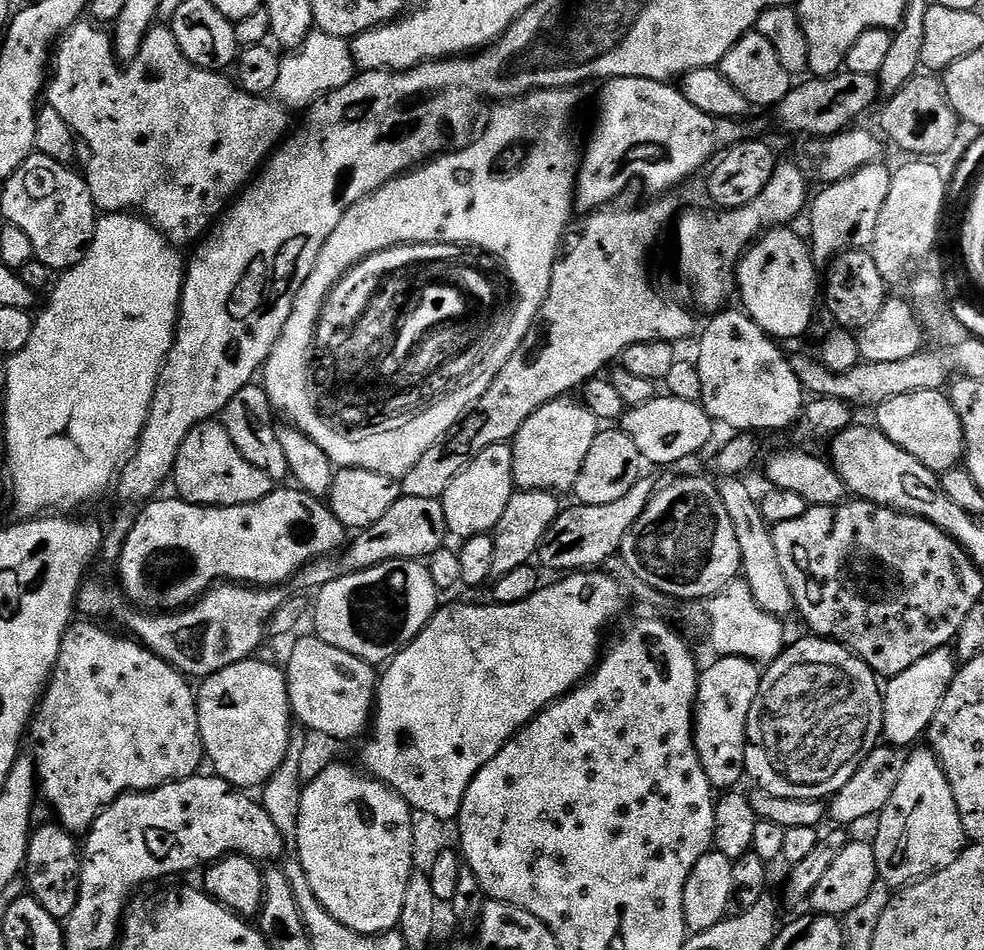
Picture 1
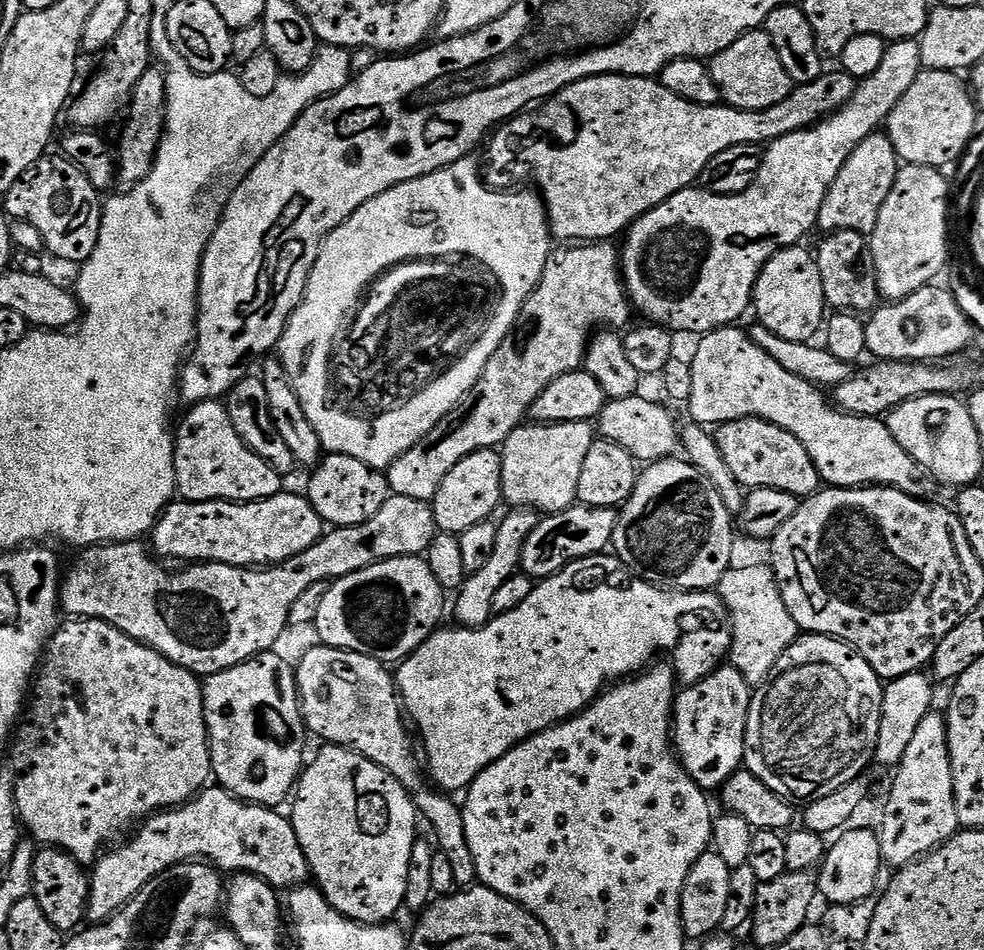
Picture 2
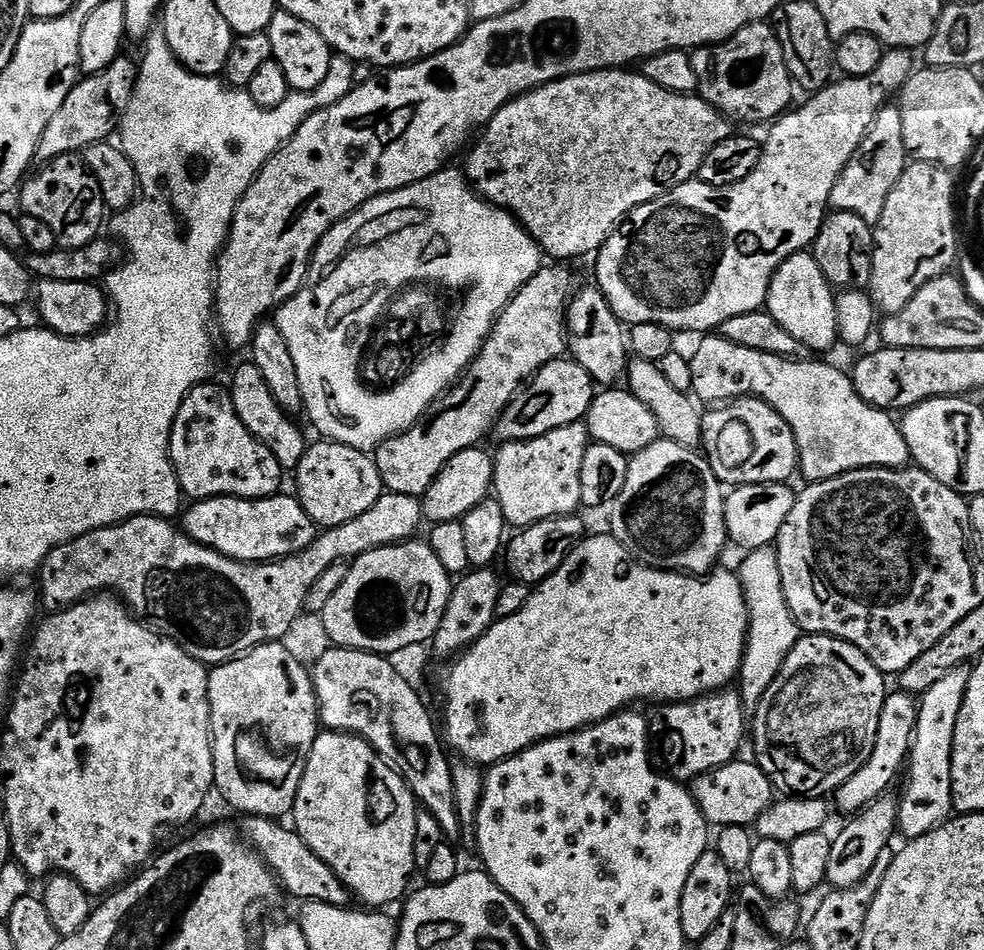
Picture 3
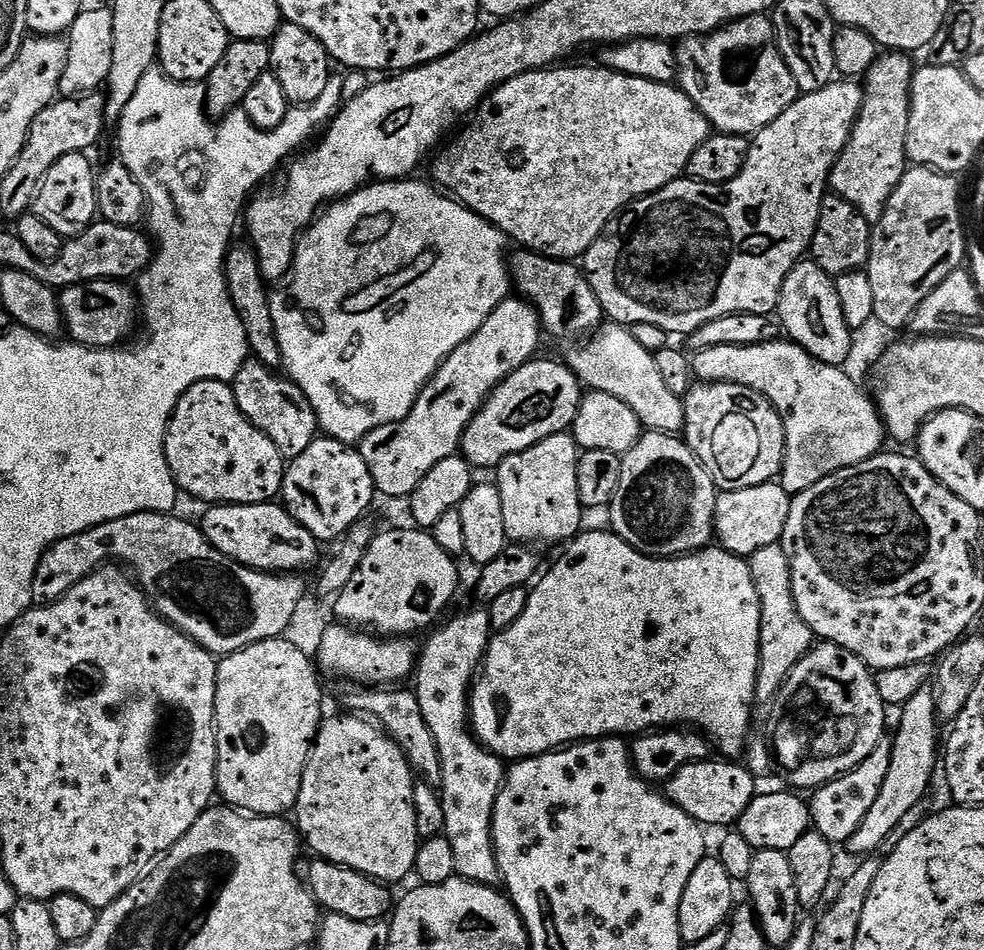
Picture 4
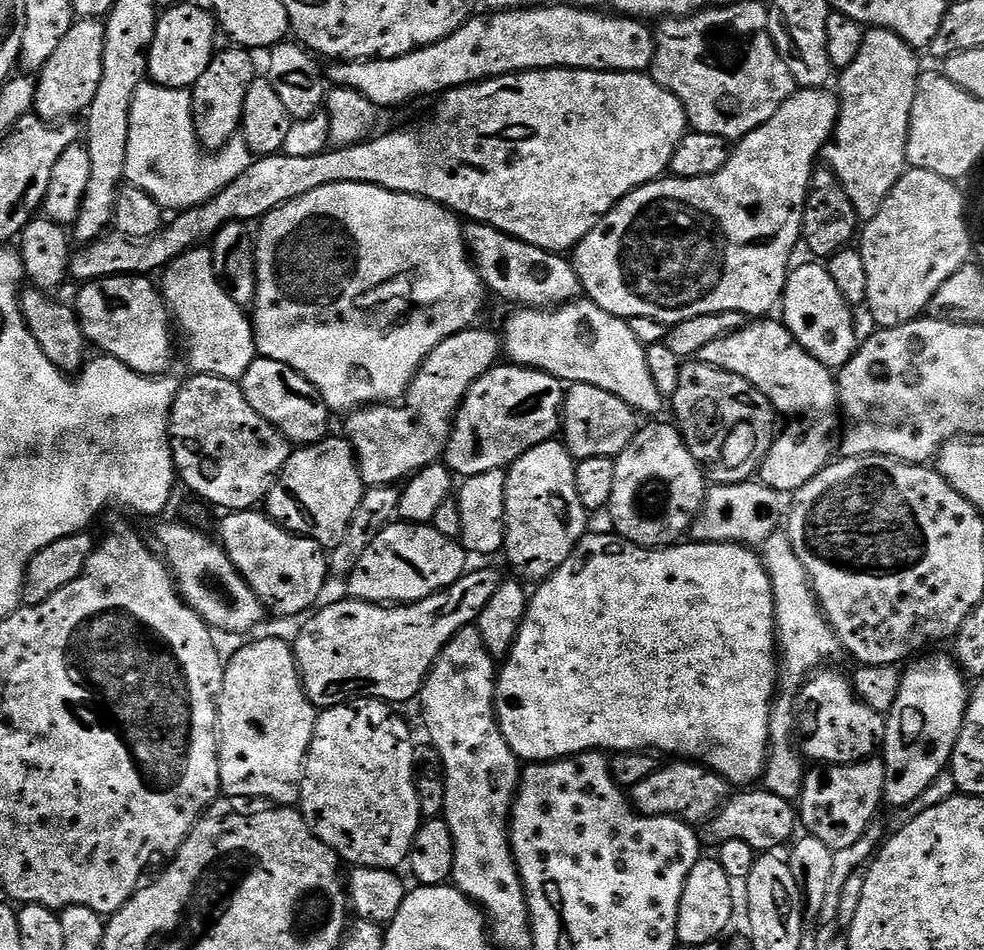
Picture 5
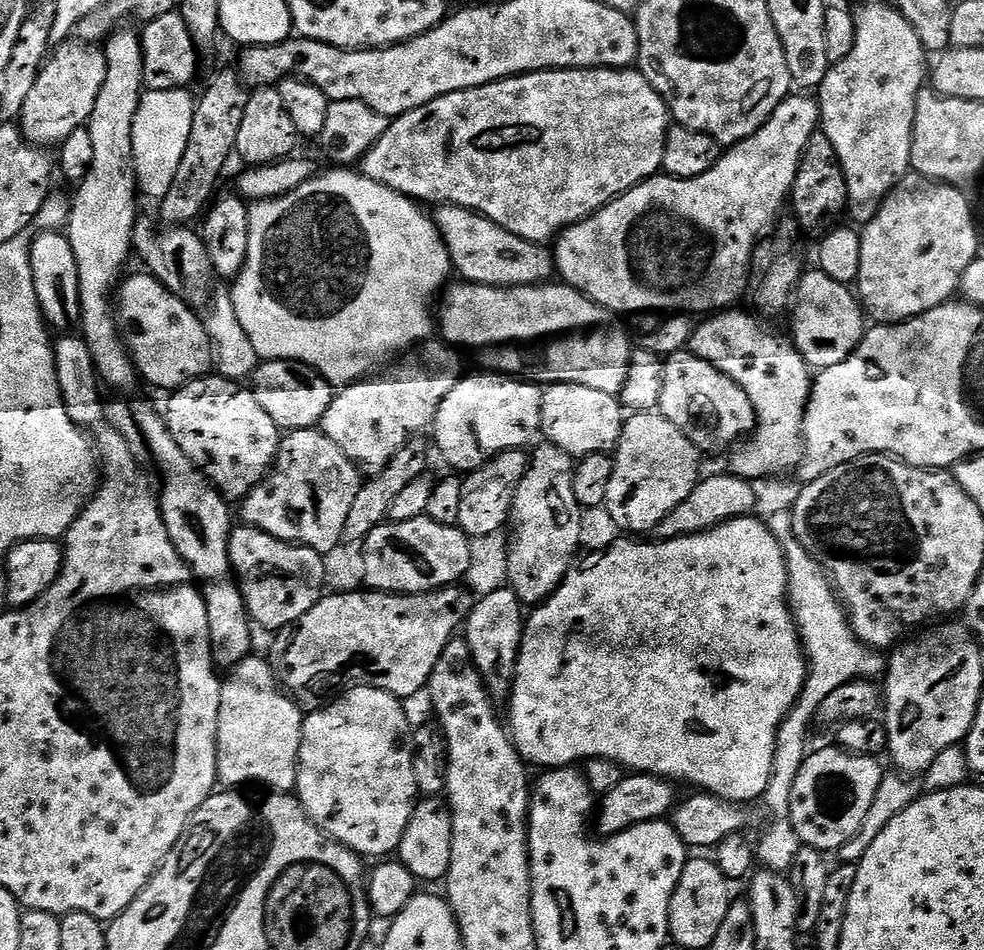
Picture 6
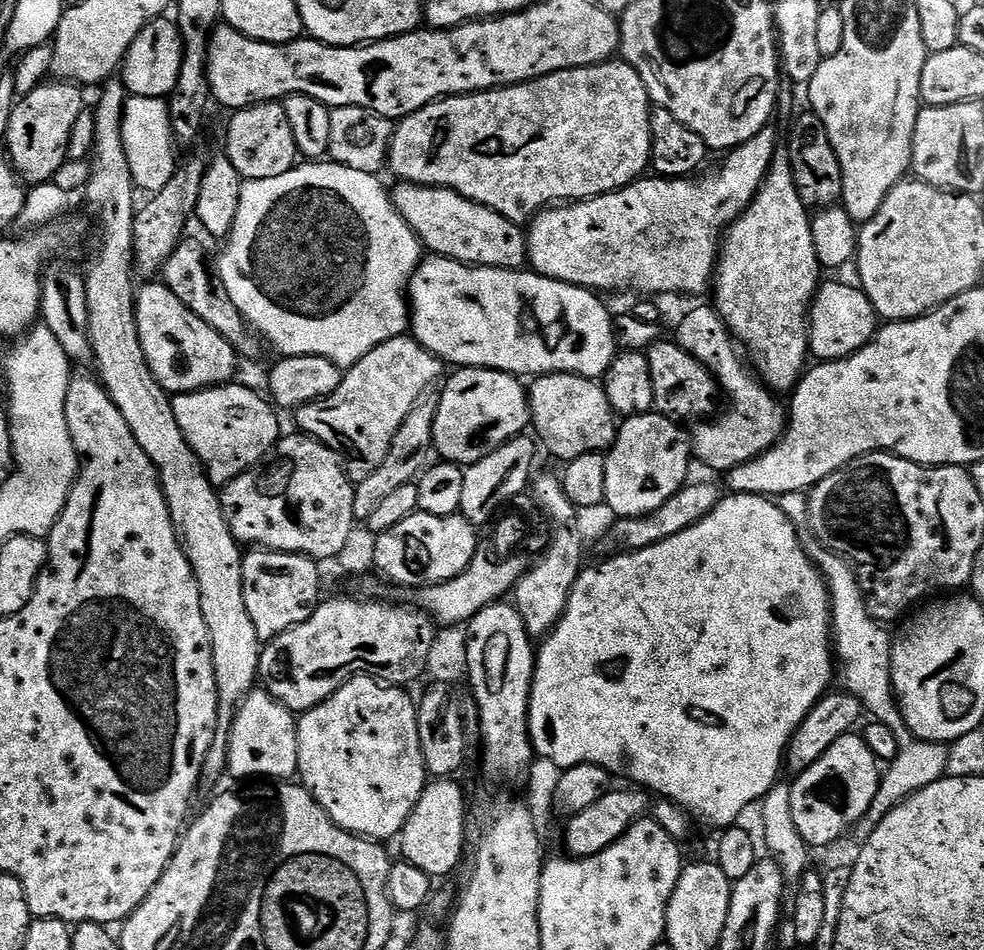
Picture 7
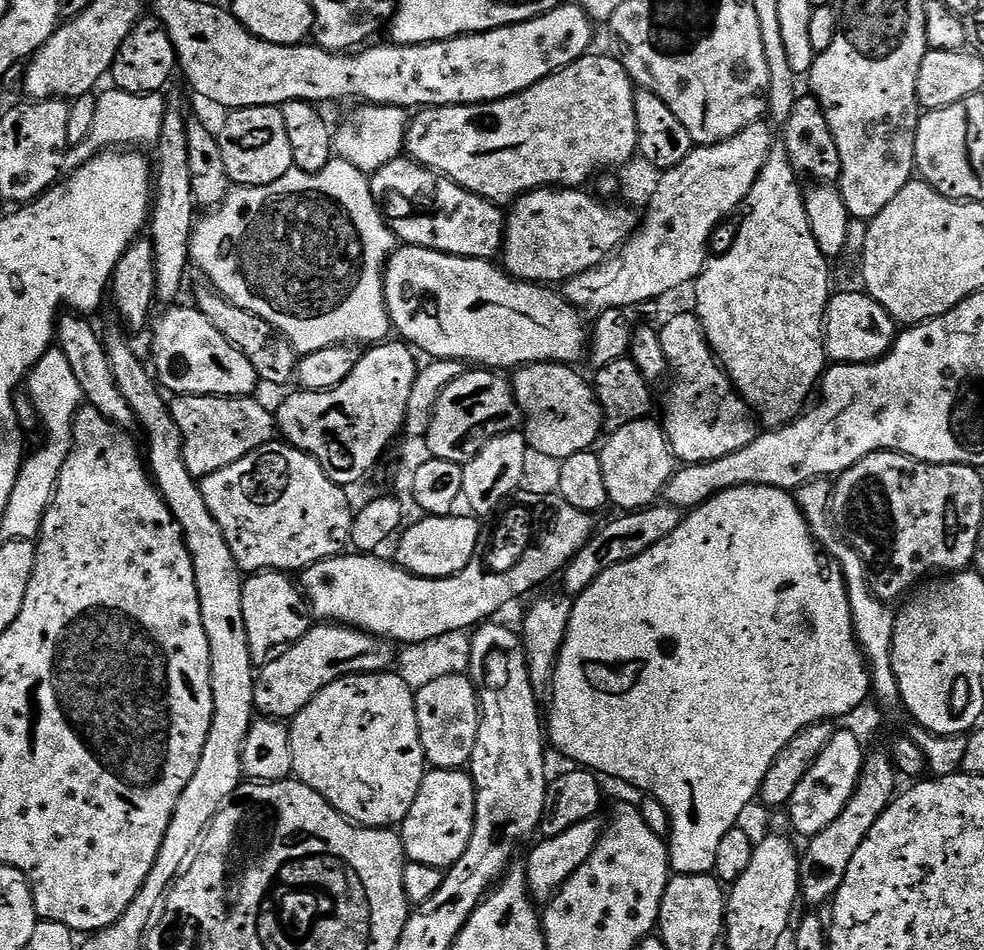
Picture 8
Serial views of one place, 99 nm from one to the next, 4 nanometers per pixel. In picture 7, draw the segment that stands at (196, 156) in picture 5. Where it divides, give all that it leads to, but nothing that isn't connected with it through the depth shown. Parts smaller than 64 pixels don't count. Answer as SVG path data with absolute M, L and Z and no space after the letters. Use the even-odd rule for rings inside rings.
M129 96L124 106L124 121L122 122L122 142L126 150L126 158L130 162L130 172L133 185L144 194L155 194L170 182L178 167L174 154L172 127L170 126L167 103L158 98L142 98Z

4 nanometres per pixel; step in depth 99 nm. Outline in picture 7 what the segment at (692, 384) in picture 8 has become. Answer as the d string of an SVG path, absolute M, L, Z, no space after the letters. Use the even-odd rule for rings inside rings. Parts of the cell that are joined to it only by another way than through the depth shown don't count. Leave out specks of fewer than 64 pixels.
M702 306L694 314L687 315L682 323L674 328L674 334L675 343L679 344L682 350L686 350L691 359L698 361L712 373L712 377L720 385L721 393L726 400L728 396L729 402L732 403L732 412L722 412L711 422L695 425L696 433L691 433L690 436L690 447L695 459L701 460L706 467L713 468L720 474L727 474L771 450L784 434L785 405L783 408L776 401L779 399L753 375L749 365L740 361L741 353L734 343L734 337L715 307Z

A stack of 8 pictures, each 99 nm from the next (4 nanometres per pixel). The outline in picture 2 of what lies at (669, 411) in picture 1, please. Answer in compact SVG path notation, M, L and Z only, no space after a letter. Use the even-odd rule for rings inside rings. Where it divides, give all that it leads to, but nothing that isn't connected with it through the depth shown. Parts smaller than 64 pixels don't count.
M644 394L608 400L598 417L598 432L603 439L622 446L622 450L629 452L637 462L669 459L682 440L682 432L679 427L676 429L675 418L662 405L647 400Z

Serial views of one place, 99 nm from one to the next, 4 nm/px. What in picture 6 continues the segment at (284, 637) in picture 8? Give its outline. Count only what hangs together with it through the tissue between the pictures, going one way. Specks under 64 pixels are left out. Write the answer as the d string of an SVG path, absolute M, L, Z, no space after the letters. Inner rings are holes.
M236 526L228 540L228 549L232 570L253 625L291 629L325 595L324 556L305 544L291 544L257 528Z

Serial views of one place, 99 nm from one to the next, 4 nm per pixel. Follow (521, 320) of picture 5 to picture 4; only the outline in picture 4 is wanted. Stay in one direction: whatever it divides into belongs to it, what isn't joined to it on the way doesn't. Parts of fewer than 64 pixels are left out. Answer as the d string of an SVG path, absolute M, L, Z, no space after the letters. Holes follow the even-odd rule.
M604 322L583 344L584 348L566 357L568 367L580 379L581 385L594 392L605 392L614 394L614 398L622 398L622 402L626 402L626 406L638 414L645 429L669 434L679 433L683 429L683 399L676 396L670 386L666 386L662 373L658 371L655 355L635 340L631 330L622 324Z

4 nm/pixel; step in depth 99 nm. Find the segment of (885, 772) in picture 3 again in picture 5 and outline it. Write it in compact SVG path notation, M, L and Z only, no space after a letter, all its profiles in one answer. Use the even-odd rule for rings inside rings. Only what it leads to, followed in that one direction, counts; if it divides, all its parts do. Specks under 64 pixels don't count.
M880 758L858 760L854 764L839 766L812 766L804 773L804 785L798 801L798 820L807 835L819 838L830 846L832 853L853 846L864 835L872 821L877 819L876 811L884 804L884 762Z

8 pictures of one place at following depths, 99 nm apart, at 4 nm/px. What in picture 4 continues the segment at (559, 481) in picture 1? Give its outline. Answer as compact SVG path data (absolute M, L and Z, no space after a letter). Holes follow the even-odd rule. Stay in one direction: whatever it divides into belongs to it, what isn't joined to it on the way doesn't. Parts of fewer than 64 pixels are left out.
M559 432L534 446L506 458L494 472L496 489L502 494L502 518L506 522L509 541L525 546L560 544L571 541L581 531L582 505L578 494L578 462L581 449L568 432Z

